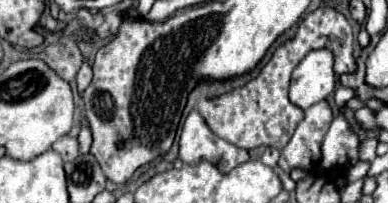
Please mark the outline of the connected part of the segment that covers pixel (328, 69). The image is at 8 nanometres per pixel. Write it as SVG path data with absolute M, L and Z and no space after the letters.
M311 50L293 70L289 100L301 110L325 100L335 90L333 54L329 50Z

